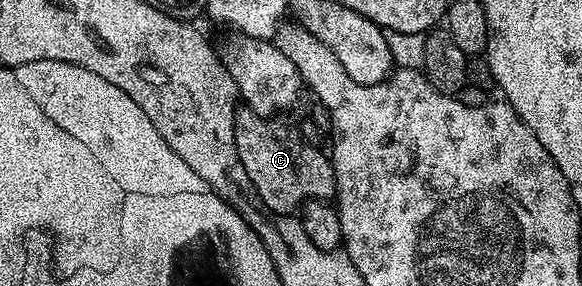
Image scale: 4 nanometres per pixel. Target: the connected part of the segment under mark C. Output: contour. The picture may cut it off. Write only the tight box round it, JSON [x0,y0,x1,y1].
[234,109,335,216]

